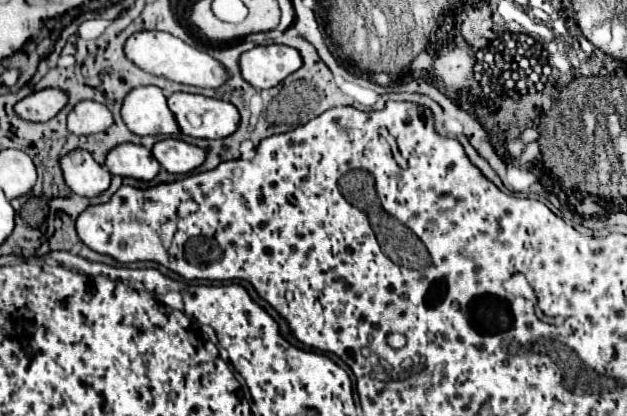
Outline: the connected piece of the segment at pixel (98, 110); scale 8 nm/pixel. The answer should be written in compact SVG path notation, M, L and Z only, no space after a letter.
M80 101L70 113L68 113L68 131L76 135L92 135L108 129L112 125L112 113L108 107L96 101Z

